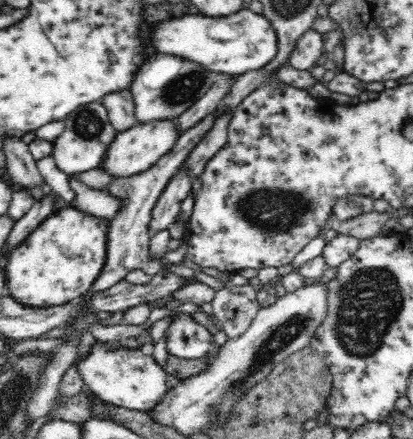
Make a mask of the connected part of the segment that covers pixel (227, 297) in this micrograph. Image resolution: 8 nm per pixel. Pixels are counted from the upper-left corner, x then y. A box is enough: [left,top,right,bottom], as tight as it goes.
[212,284,260,339]

